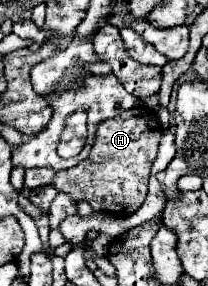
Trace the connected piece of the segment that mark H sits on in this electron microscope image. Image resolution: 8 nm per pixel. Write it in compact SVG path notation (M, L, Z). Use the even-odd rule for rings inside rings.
M134 107L130 111L124 111L124 113L116 115L116 117L110 117L110 119L106 119L98 125L90 155L84 161L80 161L76 167L72 167L70 171L58 171L50 185L54 185L58 193L68 193L74 203L88 201L94 211L106 211L106 213L112 213L112 215L118 215L118 217L134 213L134 211L138 211L138 207L146 199L150 167L156 159L160 137L162 137L162 129L158 125L156 113L146 109L146 107Z

